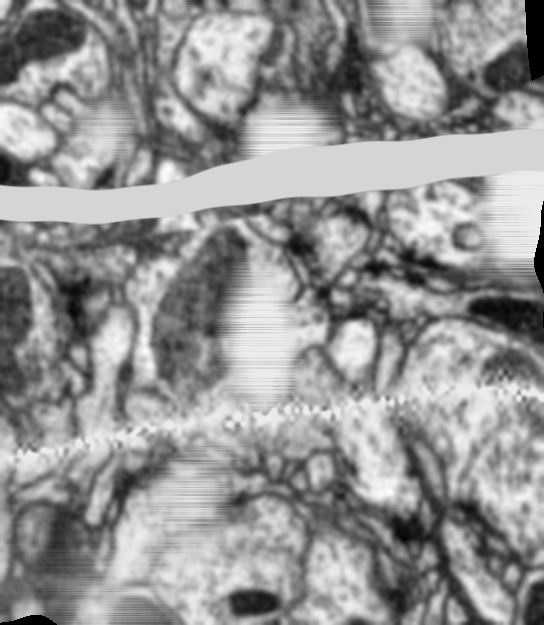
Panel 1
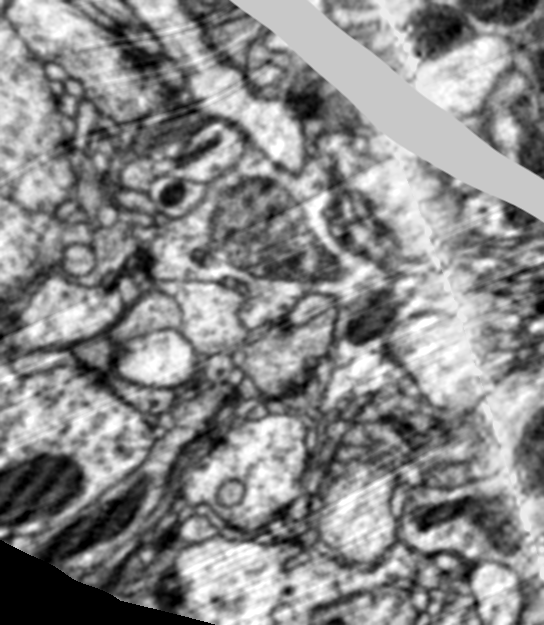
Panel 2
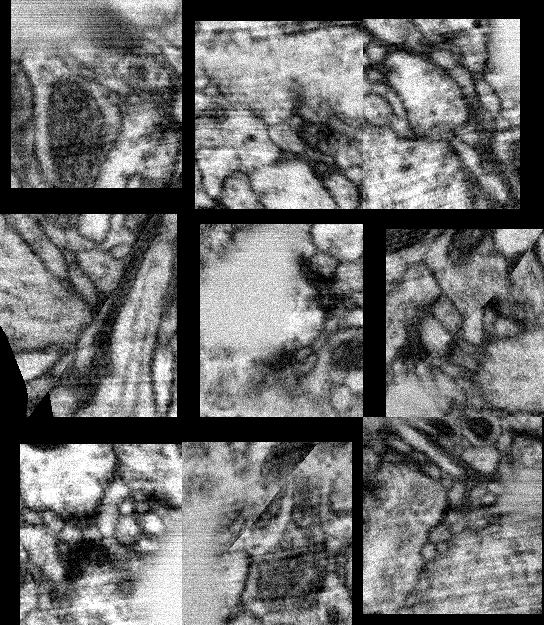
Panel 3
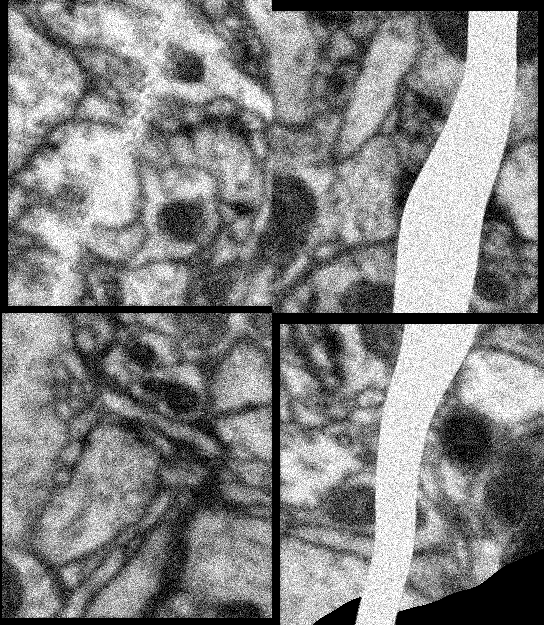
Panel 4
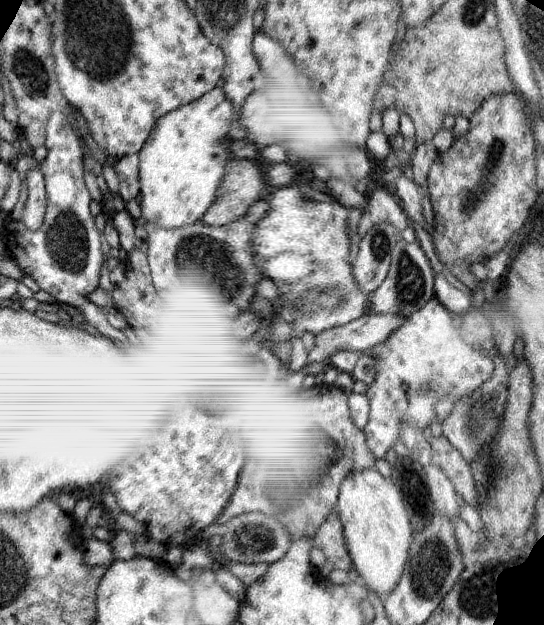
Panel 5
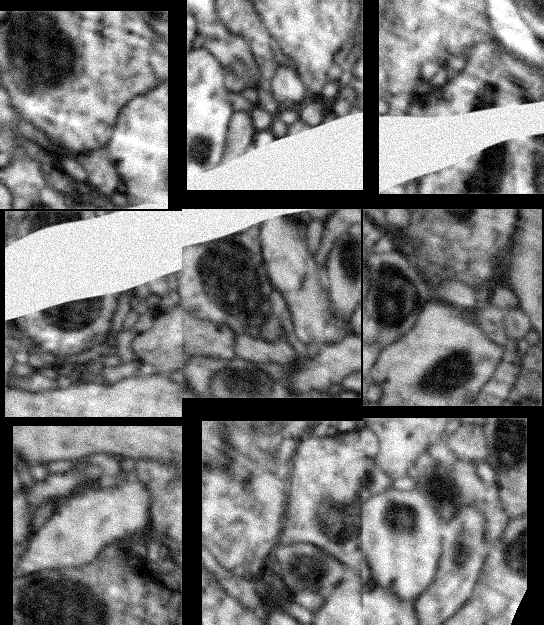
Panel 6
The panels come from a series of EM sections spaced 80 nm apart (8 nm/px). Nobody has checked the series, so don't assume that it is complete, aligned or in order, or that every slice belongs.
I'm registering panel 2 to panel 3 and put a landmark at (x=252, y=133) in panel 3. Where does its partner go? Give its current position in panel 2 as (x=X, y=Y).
(x=229, y=343)

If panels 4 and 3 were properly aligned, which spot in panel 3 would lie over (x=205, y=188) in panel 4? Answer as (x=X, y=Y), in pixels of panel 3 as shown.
(x=238, y=103)

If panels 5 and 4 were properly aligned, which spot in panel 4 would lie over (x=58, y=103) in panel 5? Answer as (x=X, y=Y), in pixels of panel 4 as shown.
(x=31, y=10)

